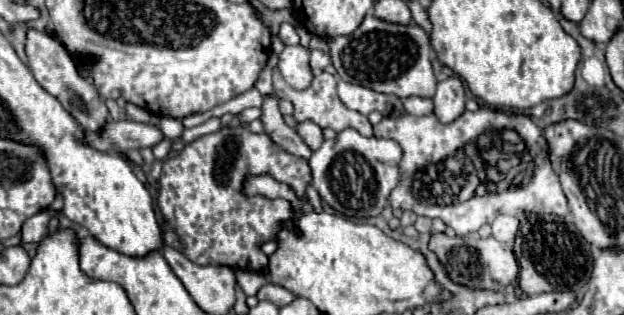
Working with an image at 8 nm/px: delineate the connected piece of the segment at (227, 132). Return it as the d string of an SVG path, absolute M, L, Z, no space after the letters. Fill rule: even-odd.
M224 126L218 132L204 134L190 144L184 146L182 152L176 156L170 156L164 160L162 176L160 176L160 194L158 194L158 208L164 218L162 234L164 244L174 246L178 252L182 252L188 260L194 264L218 264L218 266L230 266L238 270L248 272L262 272L268 268L268 256L262 252L262 244L276 240L278 232L294 220L294 208L288 200L276 198L270 200L266 196L246 196L244 182L248 176L260 176L268 174L274 180L288 184L296 196L306 200L306 188L312 182L310 164L304 158L298 158L294 154L288 154L282 150L268 134L254 134L248 130L248 126Z

